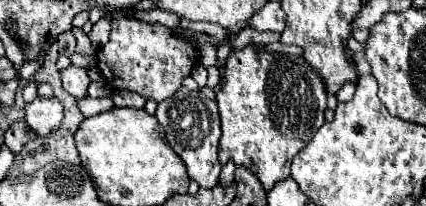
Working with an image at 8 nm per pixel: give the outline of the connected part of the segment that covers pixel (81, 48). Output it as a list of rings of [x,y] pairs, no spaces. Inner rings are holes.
[[[73,28],[73,34],[75,34],[75,38],[77,38],[77,52],[79,52],[79,54],[93,56],[95,52],[91,50],[91,42],[89,42],[87,34],[85,34],[81,28]]]

